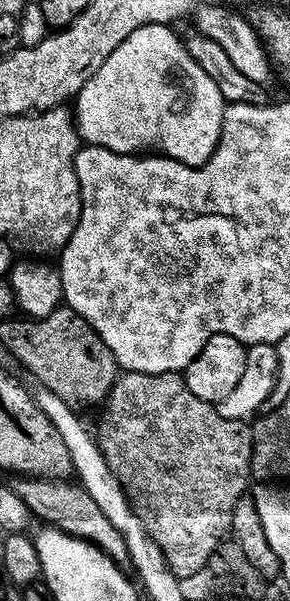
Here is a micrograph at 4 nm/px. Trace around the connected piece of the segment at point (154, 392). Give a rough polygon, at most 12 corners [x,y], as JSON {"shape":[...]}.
{"shape":[[120,373],[97,430],[180,580],[252,481],[251,426]]}

